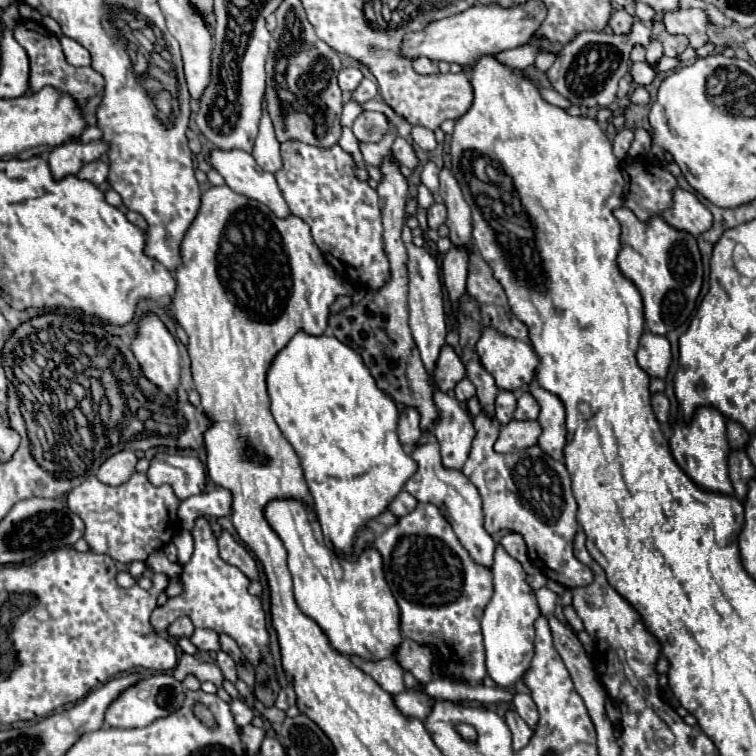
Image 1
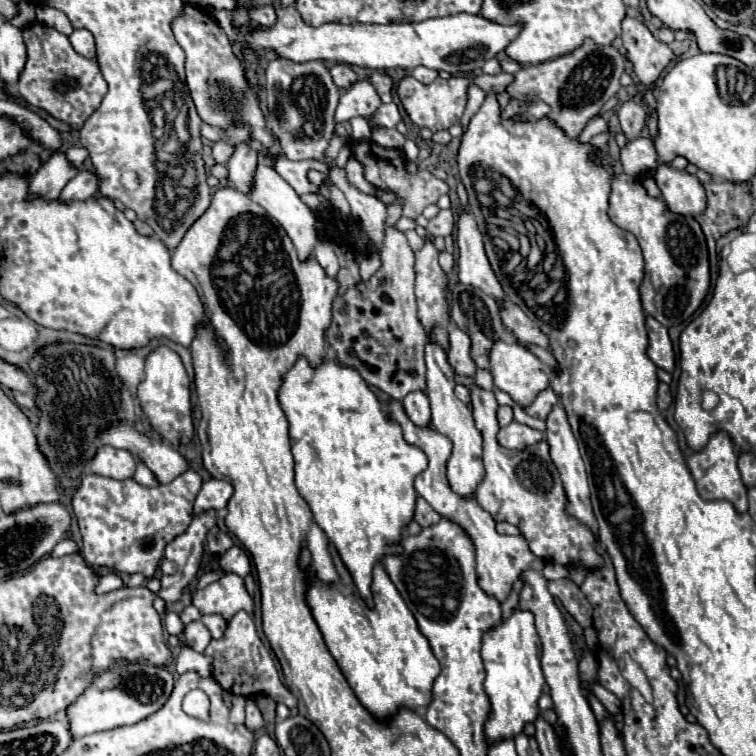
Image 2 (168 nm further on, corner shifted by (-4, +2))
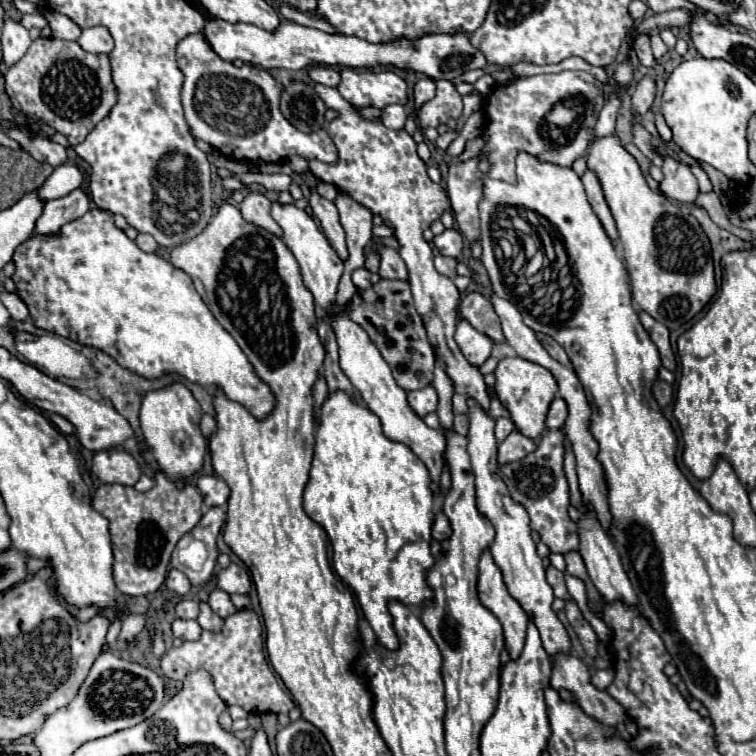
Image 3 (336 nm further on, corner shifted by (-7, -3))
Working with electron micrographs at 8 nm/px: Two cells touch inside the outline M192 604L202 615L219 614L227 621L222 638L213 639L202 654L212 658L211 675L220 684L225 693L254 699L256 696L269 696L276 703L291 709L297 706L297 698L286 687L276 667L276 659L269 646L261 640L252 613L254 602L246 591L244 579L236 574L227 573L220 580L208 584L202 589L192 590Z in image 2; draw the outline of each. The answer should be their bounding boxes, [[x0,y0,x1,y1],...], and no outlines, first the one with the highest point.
[[192,573,254,621],[202,611,297,709]]

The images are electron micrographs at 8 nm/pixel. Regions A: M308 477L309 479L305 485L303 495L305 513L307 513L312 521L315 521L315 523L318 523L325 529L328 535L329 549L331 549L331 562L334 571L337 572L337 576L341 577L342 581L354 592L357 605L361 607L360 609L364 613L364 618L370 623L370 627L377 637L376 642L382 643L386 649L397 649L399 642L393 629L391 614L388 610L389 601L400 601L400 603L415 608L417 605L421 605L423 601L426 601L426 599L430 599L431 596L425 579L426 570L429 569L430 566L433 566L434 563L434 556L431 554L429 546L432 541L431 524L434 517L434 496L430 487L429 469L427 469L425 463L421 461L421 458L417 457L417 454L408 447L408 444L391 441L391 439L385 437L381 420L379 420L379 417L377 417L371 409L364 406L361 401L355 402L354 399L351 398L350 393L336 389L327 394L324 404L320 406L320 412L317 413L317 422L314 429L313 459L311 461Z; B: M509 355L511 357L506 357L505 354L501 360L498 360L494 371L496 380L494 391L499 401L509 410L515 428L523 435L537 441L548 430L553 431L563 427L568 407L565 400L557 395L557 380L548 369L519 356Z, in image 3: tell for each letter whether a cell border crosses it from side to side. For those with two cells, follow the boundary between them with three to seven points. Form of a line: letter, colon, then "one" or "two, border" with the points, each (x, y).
A: one
B: two, border (557, 395), (549, 403), (545, 413), (544, 426), (547, 430)

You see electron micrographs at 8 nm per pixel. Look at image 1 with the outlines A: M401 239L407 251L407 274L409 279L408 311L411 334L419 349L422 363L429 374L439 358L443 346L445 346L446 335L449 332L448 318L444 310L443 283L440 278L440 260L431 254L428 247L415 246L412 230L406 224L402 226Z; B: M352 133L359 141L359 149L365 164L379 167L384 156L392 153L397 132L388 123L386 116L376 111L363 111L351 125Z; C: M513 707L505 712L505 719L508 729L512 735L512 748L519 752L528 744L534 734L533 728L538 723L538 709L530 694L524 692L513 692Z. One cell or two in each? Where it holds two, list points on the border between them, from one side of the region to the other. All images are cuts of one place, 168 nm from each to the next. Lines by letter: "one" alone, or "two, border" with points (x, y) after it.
A: one
B: two, border (391, 127), (379, 141), (359, 141)
C: two, border (514, 707), (518, 715), (532, 729)

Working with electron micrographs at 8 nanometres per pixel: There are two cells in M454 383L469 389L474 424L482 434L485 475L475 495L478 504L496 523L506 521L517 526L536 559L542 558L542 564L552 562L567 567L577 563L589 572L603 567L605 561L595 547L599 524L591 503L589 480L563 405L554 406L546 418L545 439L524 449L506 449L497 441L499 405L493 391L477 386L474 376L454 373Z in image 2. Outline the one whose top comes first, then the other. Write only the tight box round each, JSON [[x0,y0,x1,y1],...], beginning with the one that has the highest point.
[[454,373,605,572],[545,405,599,540]]

